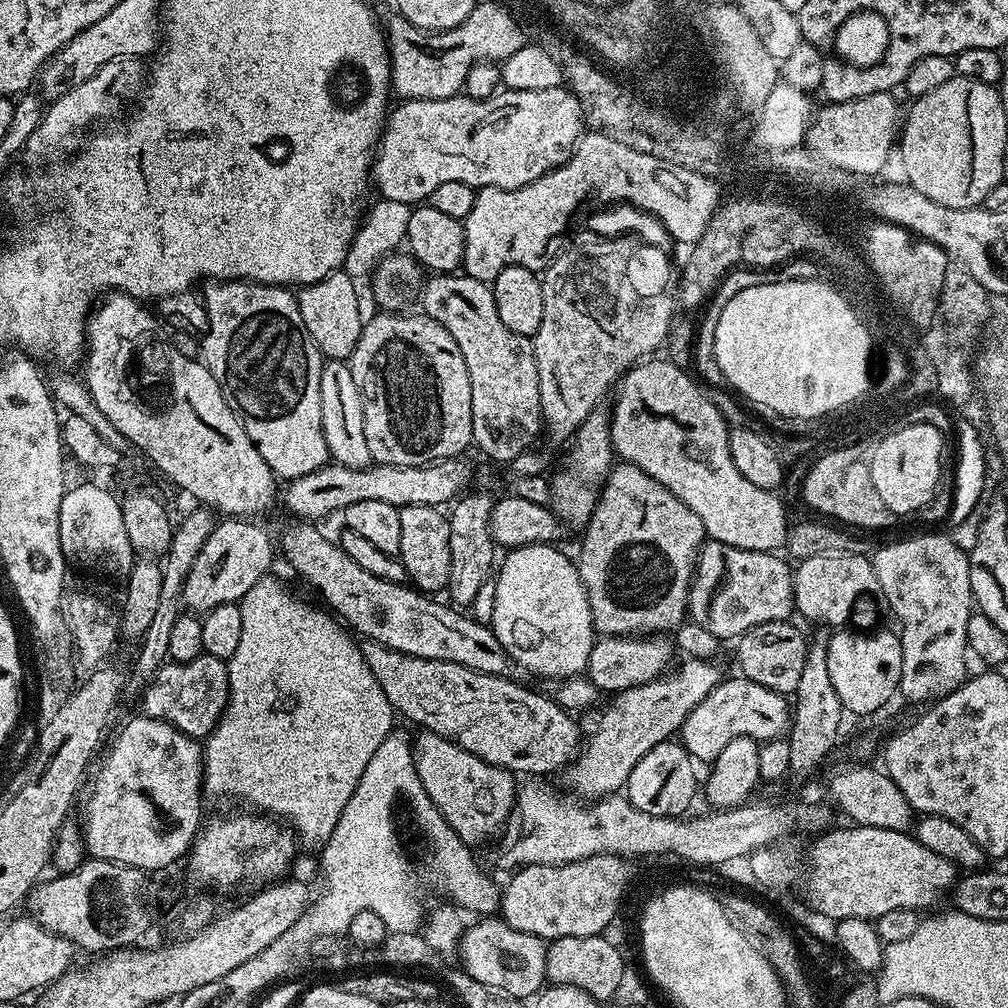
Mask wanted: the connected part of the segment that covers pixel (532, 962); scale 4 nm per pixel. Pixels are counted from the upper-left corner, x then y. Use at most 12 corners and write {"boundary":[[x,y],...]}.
{"boundary":[[503,918],[460,937],[472,979],[523,1001],[546,984],[548,944]]}

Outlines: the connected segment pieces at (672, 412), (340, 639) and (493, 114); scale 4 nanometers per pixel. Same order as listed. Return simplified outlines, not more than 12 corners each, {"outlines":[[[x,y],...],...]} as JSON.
{"outlines":[[[666,358],[629,368],[613,453],[734,546],[783,549],[779,495],[742,478],[730,424]],[[263,576],[204,787],[313,850],[394,731],[360,644]],[[564,86],[389,111],[370,176],[411,206],[445,182],[521,188],[586,128]]]}

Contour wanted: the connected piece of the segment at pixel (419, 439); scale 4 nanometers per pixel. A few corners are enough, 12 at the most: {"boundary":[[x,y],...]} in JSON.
{"boundary":[[376,314],[350,358],[373,461],[472,444],[458,342]]}

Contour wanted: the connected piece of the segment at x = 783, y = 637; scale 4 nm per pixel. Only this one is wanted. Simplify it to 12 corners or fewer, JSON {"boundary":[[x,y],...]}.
{"boundary":[[788,620],[735,641],[739,675],[795,693],[809,641]]}

